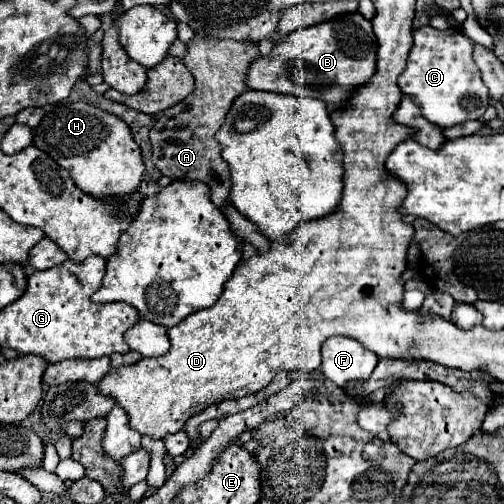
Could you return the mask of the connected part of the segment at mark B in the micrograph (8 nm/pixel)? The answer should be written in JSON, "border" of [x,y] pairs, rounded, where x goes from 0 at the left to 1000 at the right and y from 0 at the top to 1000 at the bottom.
{"border":[[[681,26],[621,54],[601,54],[573,65],[550,85],[534,113],[510,113],[490,141],[486,169],[510,181],[577,185],[593,192],[625,192],[653,212],[681,208],[704,173],[728,165],[744,145],[748,77],[716,26]]]}

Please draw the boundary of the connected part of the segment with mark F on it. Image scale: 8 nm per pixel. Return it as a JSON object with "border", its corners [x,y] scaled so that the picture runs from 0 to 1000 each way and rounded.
{"border":[[[661,669],[649,673],[637,688],[637,736],[665,764],[685,772],[688,760],[708,760],[732,752],[740,732],[748,728],[752,708],[716,688],[704,673]]]}

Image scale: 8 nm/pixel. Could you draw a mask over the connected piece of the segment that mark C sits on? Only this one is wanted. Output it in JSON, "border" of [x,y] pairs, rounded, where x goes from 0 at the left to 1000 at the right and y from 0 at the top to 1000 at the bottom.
{"border":[[[855,50],[823,58],[823,85],[808,113],[808,133],[792,149],[792,177],[819,192],[835,224],[863,248],[887,256],[931,236],[954,236],[970,208],[970,177],[938,125],[935,81],[911,62],[867,62]]]}

